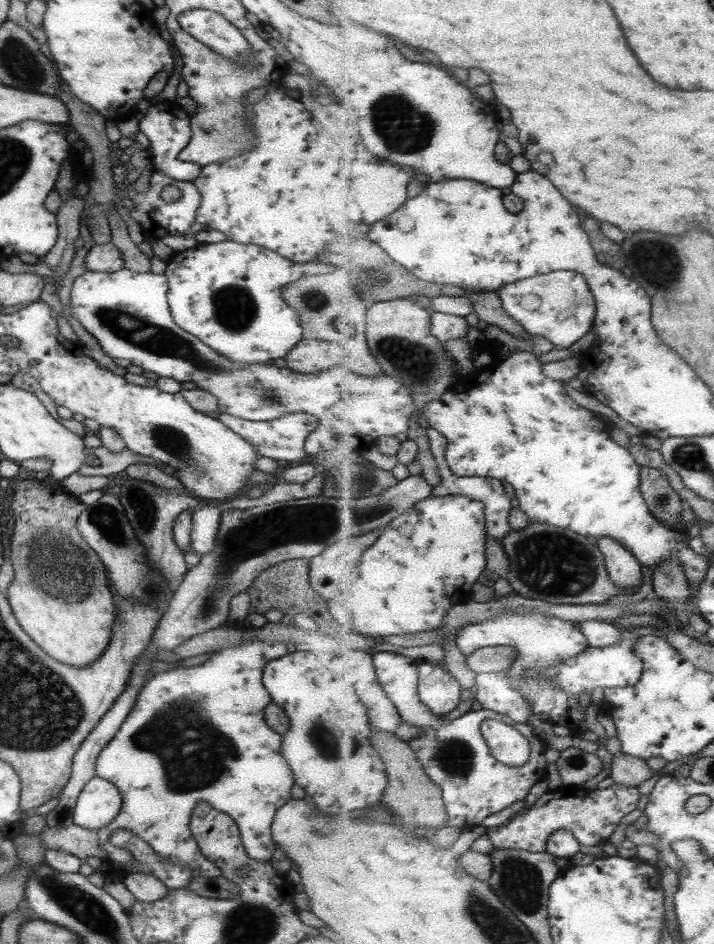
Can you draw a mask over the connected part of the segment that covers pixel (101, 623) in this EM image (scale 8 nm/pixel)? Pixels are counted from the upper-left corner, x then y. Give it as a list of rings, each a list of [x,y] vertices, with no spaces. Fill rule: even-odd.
[[[21,475],[9,490],[13,490],[11,505],[8,506],[13,518],[9,561],[14,573],[5,590],[8,605],[23,632],[45,654],[71,666],[90,665],[107,648],[116,614],[113,591],[103,563],[97,558],[95,551],[87,546],[76,527],[77,517],[86,508],[87,501],[65,492],[59,482],[49,480],[43,484],[35,478],[24,479]]]

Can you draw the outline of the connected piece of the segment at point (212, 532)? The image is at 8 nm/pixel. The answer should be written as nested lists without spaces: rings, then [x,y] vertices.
[[[213,506],[193,507],[189,551],[203,555],[215,546],[220,511]]]

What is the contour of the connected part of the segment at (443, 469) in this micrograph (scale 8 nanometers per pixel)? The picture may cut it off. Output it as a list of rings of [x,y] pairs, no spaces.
[[[428,428],[427,433],[430,441],[430,449],[432,450],[433,456],[437,461],[440,475],[442,478],[442,483],[434,486],[433,497],[445,497],[448,495],[461,495],[477,502],[483,502],[486,507],[486,525],[488,530],[488,536],[498,540],[503,544],[504,538],[512,531],[511,526],[509,526],[509,514],[513,510],[511,506],[511,498],[507,497],[507,492],[503,488],[503,484],[498,478],[493,477],[468,477],[456,475],[448,465],[446,459],[446,450],[449,445],[445,435],[441,434],[439,430]]]

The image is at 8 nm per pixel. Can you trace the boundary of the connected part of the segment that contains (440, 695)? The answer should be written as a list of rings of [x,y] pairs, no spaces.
[[[421,662],[418,666],[420,672],[418,691],[422,701],[434,711],[435,714],[446,715],[453,712],[461,702],[462,684],[445,667],[438,667],[434,662]]]

